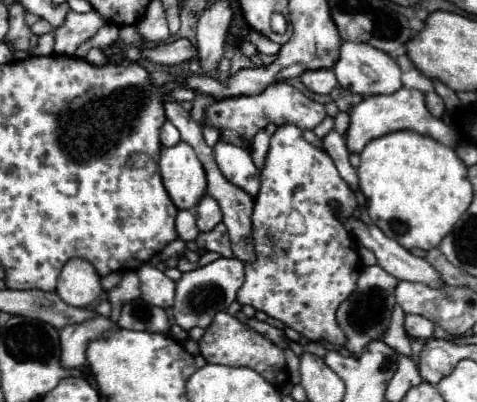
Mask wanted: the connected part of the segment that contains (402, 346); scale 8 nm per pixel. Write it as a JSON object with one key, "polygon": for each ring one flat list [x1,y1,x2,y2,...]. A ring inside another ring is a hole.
{"polygon":[[396,305,394,311,392,311,390,329,384,335,384,343,388,347,392,347,394,351,402,353,402,355,410,355,410,339,408,339,406,331,404,331,404,317,406,317,406,313,402,311,402,307]]}

